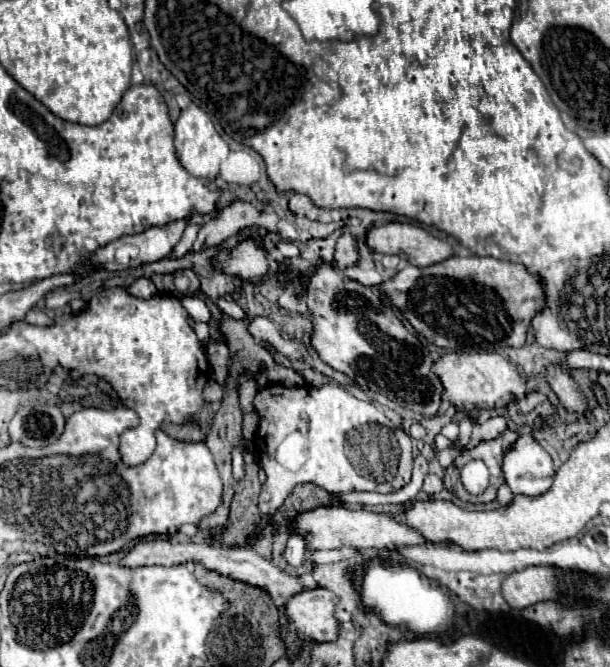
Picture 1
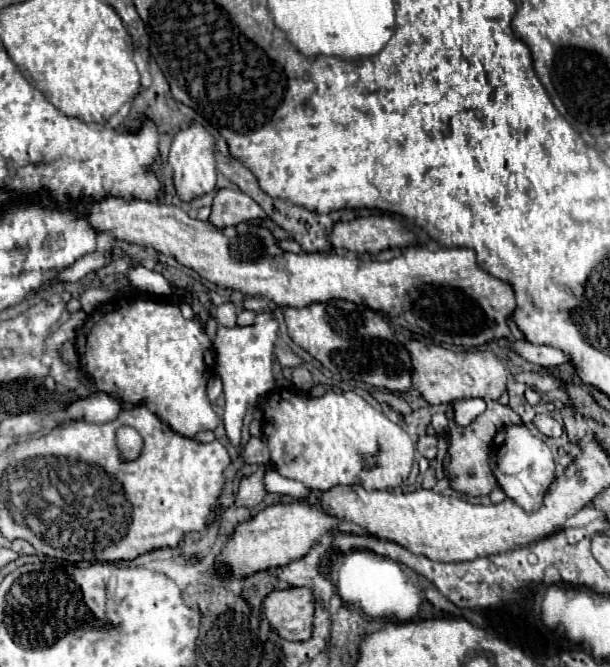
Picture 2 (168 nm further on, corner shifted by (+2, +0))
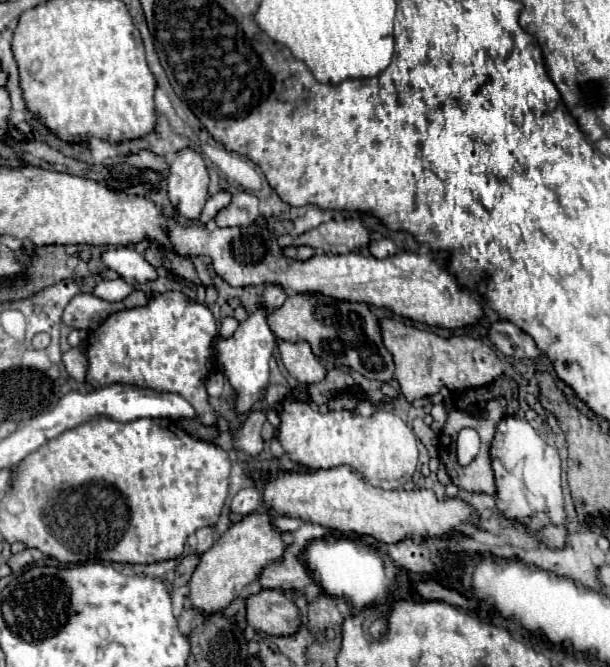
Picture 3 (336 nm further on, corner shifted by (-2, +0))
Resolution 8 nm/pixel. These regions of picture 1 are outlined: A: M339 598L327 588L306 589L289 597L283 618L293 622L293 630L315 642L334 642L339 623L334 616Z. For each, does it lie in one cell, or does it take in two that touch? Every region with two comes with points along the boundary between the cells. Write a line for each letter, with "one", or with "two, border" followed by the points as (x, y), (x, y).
A: one

